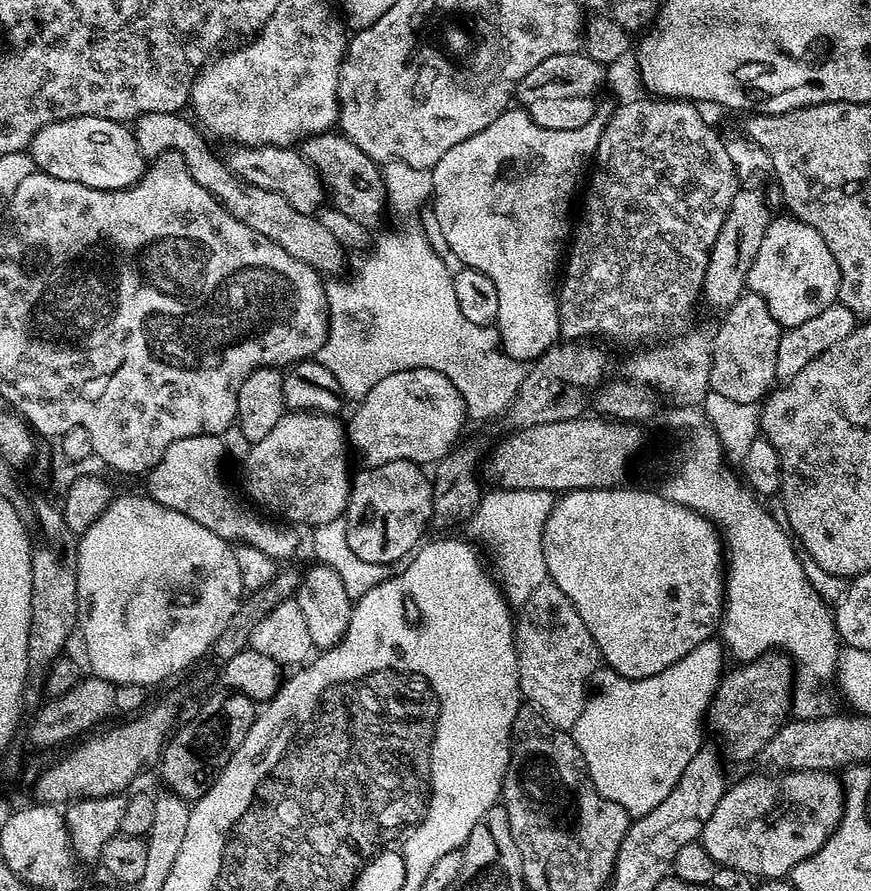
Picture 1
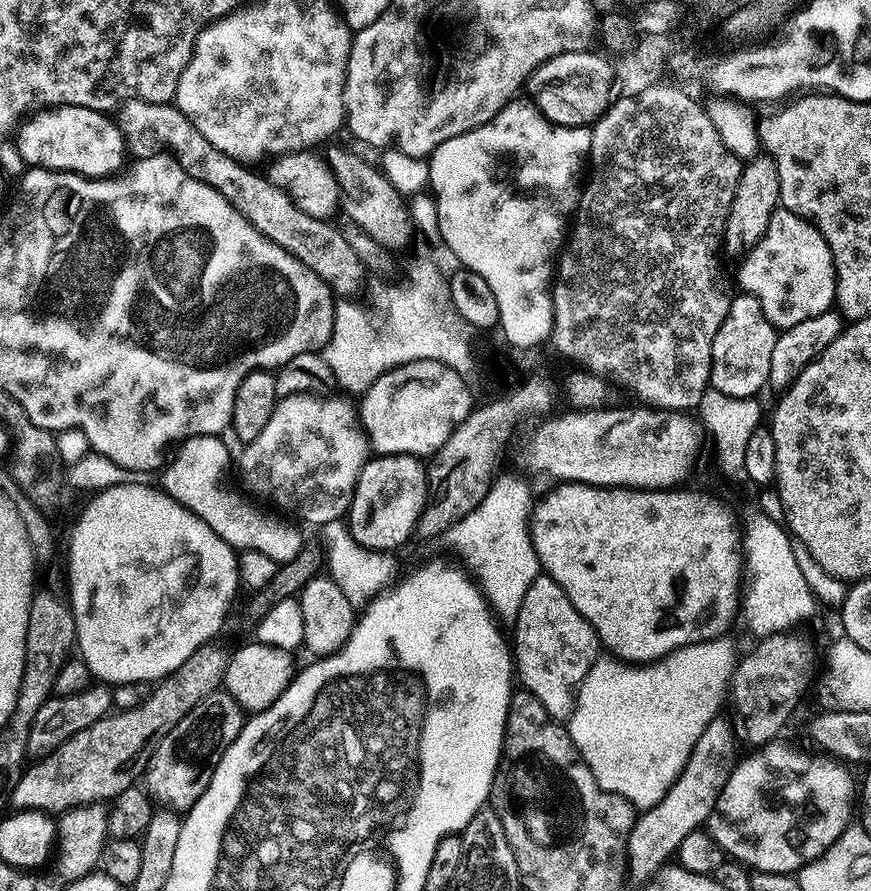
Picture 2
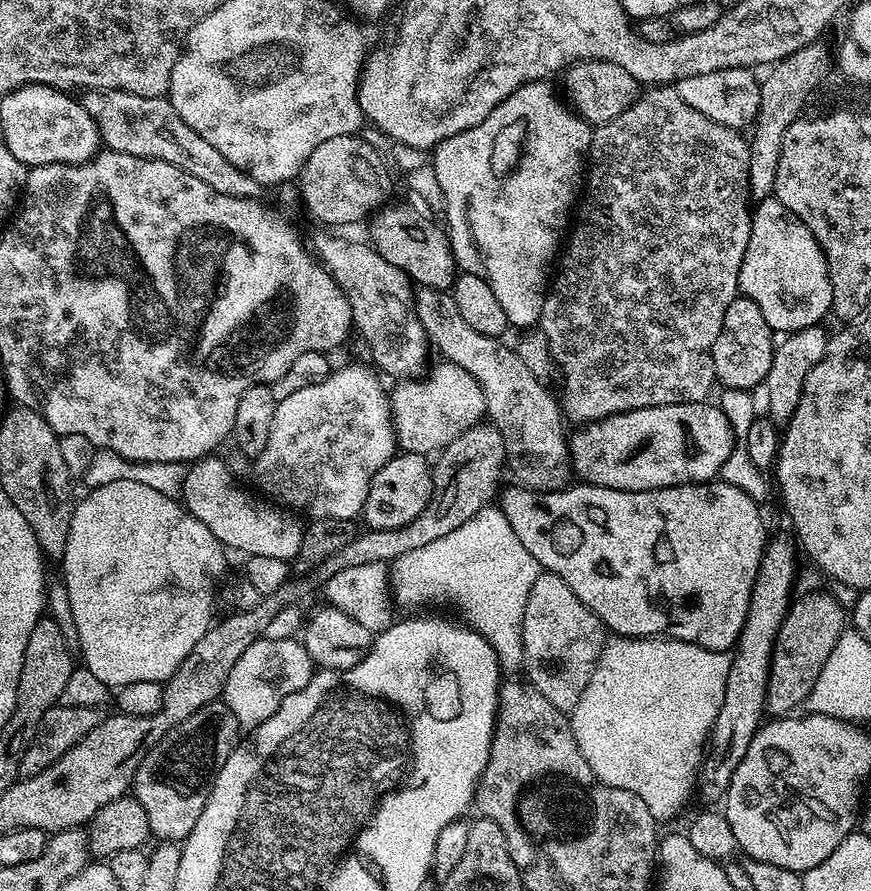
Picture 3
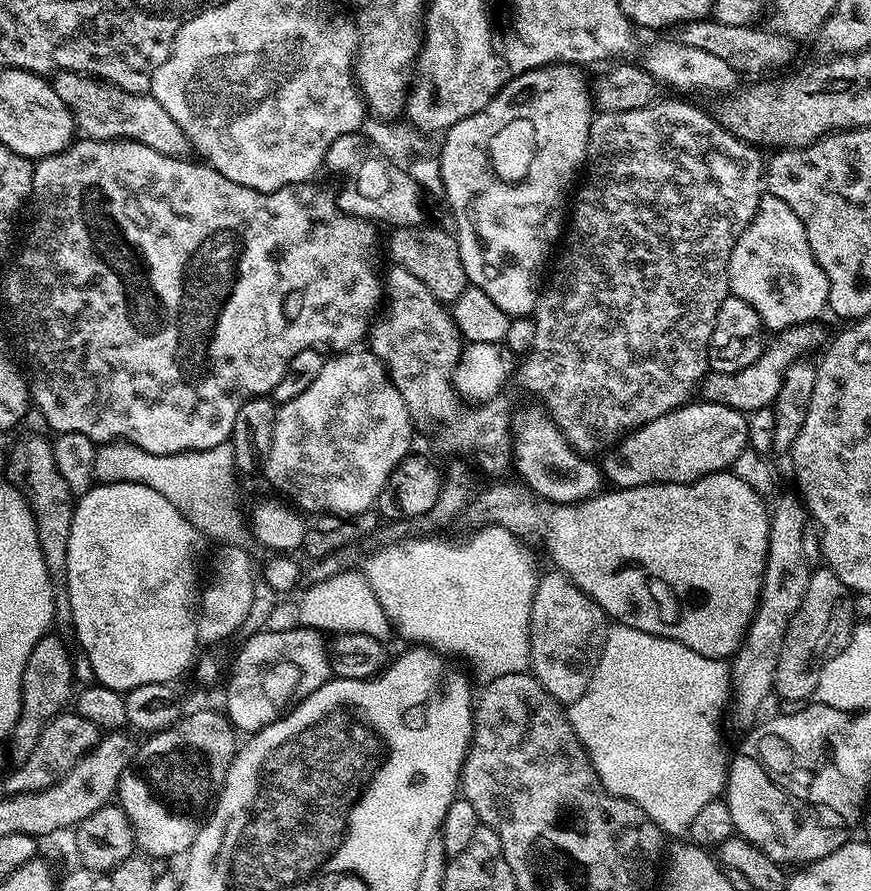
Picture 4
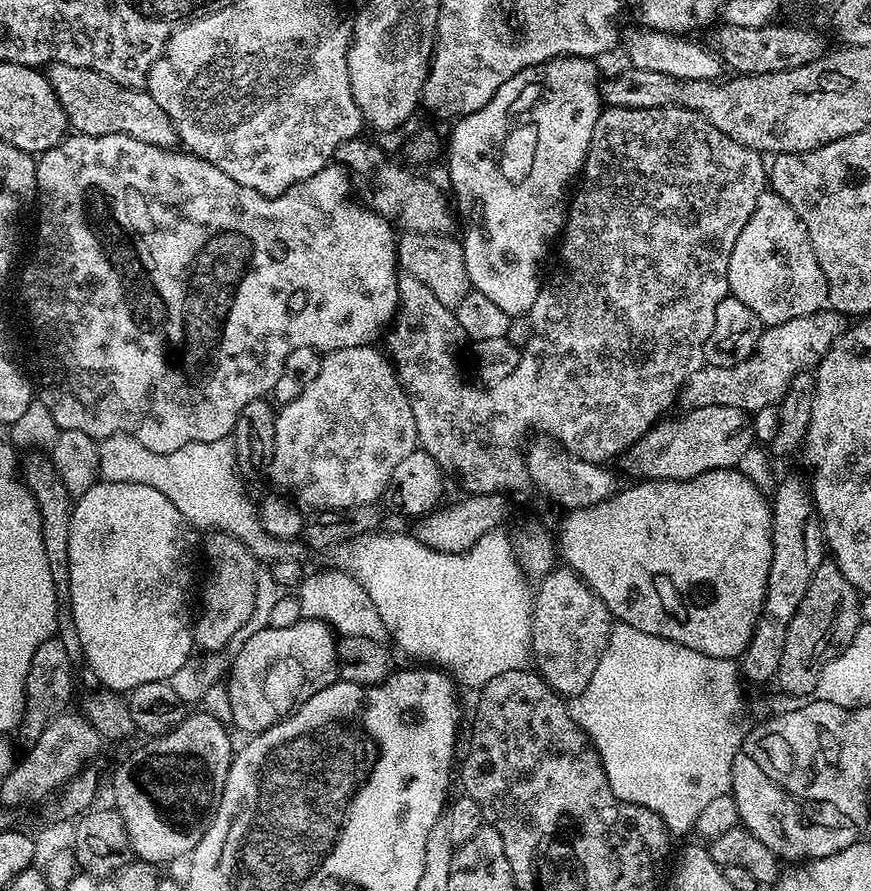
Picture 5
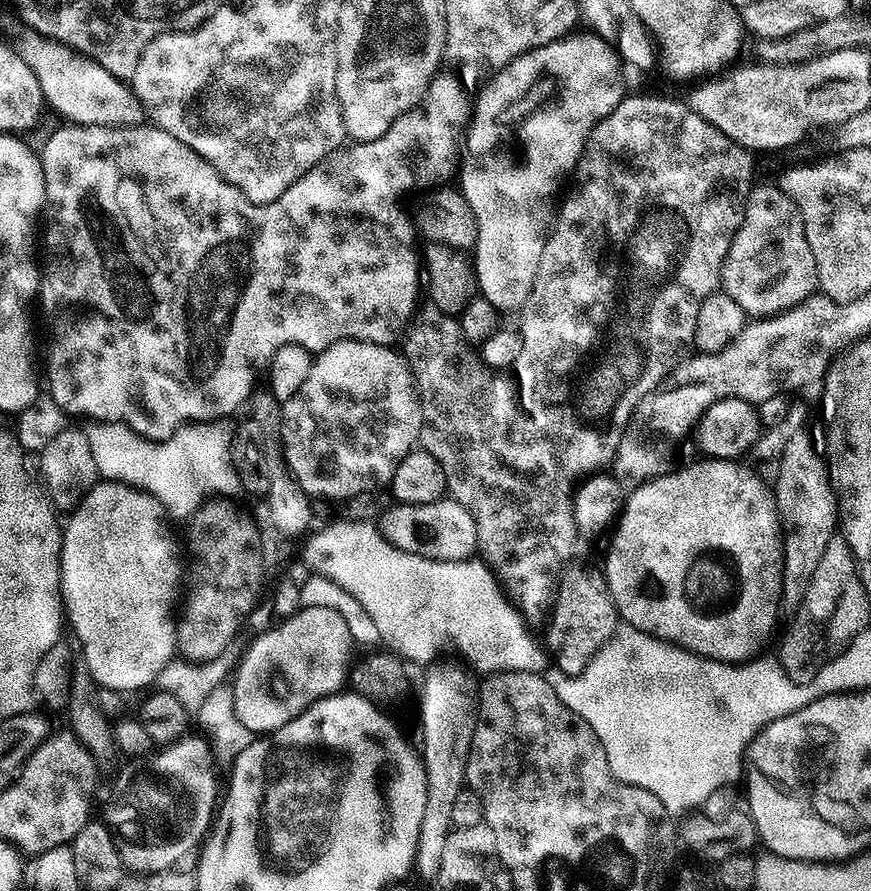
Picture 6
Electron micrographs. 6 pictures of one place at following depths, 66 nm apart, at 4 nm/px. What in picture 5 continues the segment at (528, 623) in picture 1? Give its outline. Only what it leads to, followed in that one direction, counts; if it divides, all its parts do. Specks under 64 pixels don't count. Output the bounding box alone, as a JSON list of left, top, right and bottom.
[532,566,614,698]

